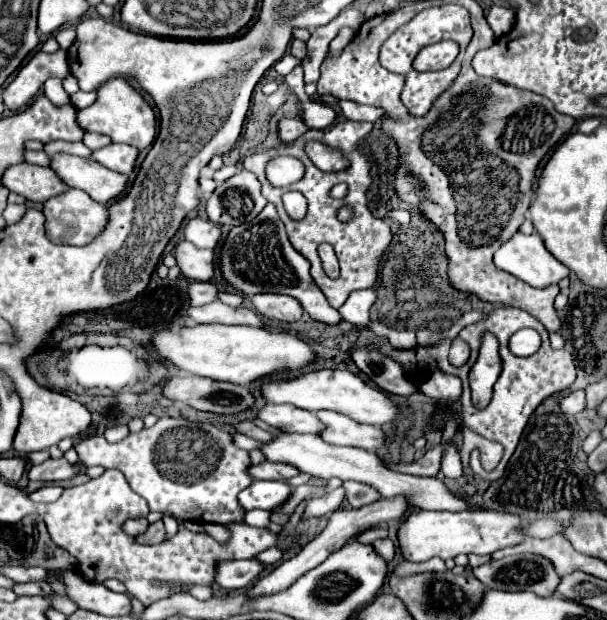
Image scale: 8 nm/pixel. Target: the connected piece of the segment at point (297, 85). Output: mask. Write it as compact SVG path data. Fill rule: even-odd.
M296 65L296 67L284 77L284 81L286 81L286 85L288 85L296 95L304 93L304 71L302 71L302 65Z

